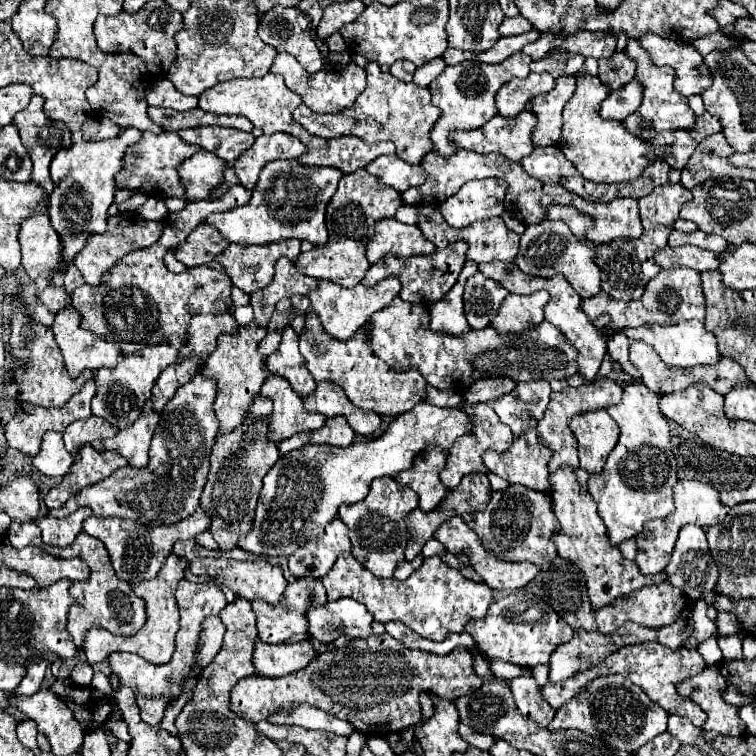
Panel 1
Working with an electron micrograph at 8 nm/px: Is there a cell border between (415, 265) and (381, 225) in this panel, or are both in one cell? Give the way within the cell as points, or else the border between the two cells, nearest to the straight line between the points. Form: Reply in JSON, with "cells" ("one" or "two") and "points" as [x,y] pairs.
{"cells":"two","points":[[371,265],[374,265],[376,264],[376,262],[379,262],[386,254],[410,257],[431,254],[432,252],[435,252],[437,249]]}

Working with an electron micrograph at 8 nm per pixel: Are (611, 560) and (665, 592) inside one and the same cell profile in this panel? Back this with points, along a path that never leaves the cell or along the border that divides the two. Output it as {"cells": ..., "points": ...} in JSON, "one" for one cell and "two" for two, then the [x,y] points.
{"cells":"two","points":[[594,609],[608,605],[612,600],[630,594],[634,590],[639,590],[653,583],[665,582],[668,579]]}

